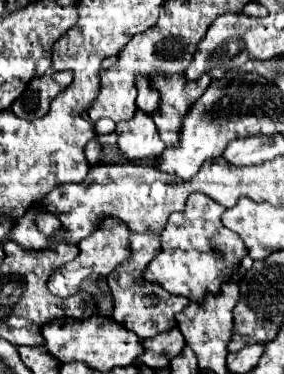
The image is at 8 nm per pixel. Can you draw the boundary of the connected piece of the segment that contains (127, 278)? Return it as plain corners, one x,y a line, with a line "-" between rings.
131,232
129,242
131,242
131,258
125,260
119,268
115,268
107,278
109,290
113,294
111,318
115,322
119,322
121,326
125,326
125,330
137,334
139,338
153,338
159,332
169,330
169,320
173,320
173,316
177,312
181,312
189,304
189,300
183,296
167,294
157,284
135,282
135,274
141,274
145,270
145,266
151,262
151,258
159,254
159,250
161,250
159,234
135,234
135,232

